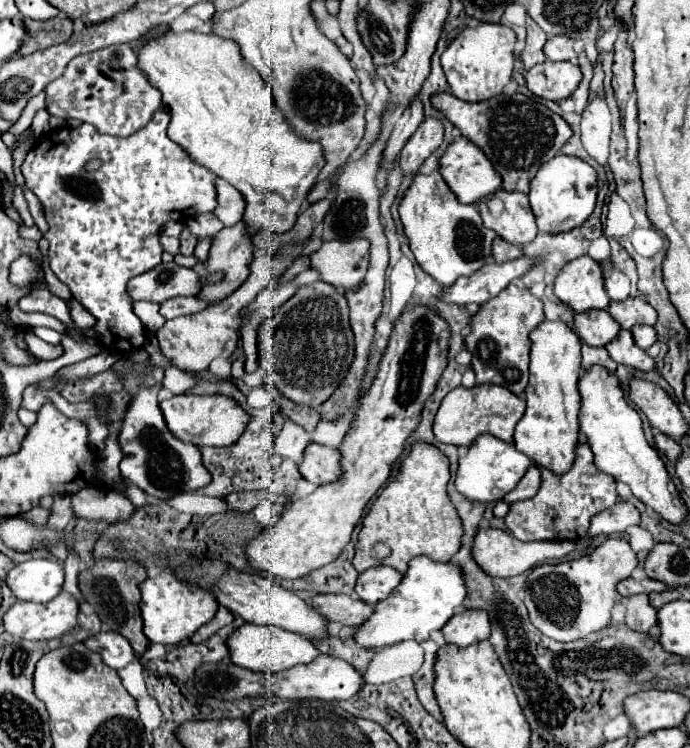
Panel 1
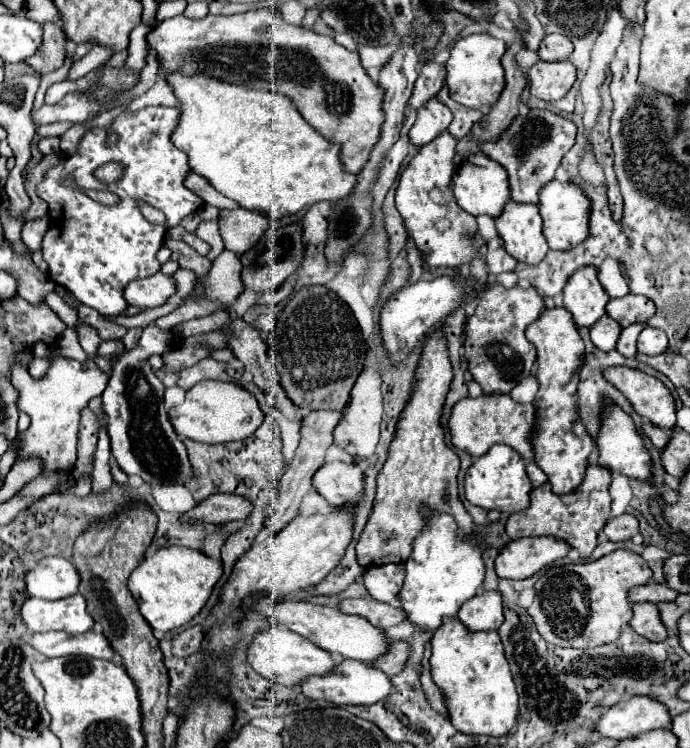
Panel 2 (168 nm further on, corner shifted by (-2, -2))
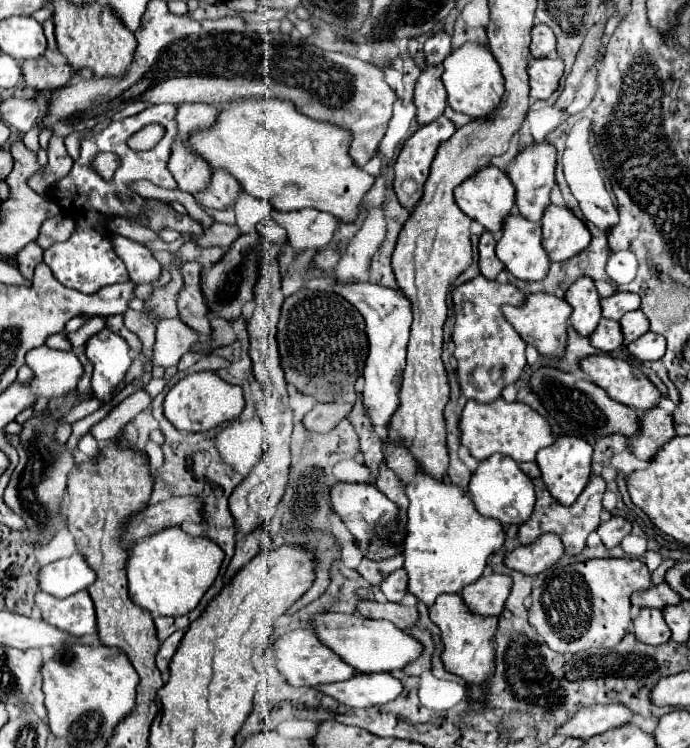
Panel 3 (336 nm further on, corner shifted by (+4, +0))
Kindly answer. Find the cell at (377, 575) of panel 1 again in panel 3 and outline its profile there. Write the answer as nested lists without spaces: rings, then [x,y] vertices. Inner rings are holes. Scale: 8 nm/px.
[[[401,568],[385,578],[385,582],[381,582],[381,590],[389,602],[401,602],[401,598],[407,594],[407,580],[407,572]]]

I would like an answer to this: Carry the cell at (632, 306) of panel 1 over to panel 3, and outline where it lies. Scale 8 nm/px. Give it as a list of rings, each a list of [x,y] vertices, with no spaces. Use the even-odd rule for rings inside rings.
[[[615,292],[613,296],[601,300],[601,308],[603,308],[605,318],[619,320],[625,312],[639,308],[639,296],[631,292]]]

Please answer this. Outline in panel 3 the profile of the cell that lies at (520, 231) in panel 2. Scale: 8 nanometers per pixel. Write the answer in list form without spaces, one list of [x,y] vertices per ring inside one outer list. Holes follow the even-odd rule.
[[[509,216],[503,224],[503,236],[497,242],[497,258],[505,264],[505,268],[519,280],[539,282],[549,272],[549,256],[541,244],[541,224],[529,222],[521,216]]]

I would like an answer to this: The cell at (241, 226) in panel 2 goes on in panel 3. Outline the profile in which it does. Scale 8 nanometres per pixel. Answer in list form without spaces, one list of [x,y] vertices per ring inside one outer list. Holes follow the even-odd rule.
[[[217,168],[211,172],[211,182],[205,190],[195,192],[195,200],[201,206],[211,206],[211,208],[225,208],[225,206],[233,206],[237,202],[239,196],[239,182],[223,168]]]

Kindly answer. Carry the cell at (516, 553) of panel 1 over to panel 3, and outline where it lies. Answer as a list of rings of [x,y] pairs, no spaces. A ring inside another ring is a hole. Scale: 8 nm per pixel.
[[[545,534],[539,538],[539,542],[515,548],[511,554],[507,554],[505,564],[511,570],[519,570],[523,574],[541,574],[549,566],[553,566],[561,556],[561,540],[555,534]]]

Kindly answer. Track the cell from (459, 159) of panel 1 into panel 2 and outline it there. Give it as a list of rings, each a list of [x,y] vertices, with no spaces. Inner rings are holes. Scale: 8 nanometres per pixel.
[[[480,151],[472,154],[468,160],[465,158],[463,162],[459,162],[457,170],[453,172],[451,186],[453,186],[453,194],[459,206],[473,216],[487,214],[495,218],[503,210],[503,204],[509,202],[509,184],[507,184],[505,168]]]

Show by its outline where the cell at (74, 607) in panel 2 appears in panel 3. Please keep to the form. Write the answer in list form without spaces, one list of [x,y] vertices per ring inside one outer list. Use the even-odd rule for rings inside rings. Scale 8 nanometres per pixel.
[[[87,590],[77,592],[69,598],[55,598],[47,592],[39,592],[35,596],[35,604],[41,608],[45,622],[57,626],[67,634],[81,638],[97,632],[95,608]]]

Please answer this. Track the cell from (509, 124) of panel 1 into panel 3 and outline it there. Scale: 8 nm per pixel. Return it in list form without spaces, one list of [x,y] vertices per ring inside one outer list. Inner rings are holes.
[[[535,142],[511,160],[507,176],[513,180],[513,184],[517,188],[517,208],[521,212],[521,216],[531,222],[539,222],[545,208],[551,204],[549,196],[551,196],[551,188],[555,186],[555,162],[557,162],[555,148],[549,142],[545,142],[545,144]]]

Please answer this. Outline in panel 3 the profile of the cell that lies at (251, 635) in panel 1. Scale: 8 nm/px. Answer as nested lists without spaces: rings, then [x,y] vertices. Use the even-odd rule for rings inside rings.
[[[313,628],[307,630],[293,630],[281,636],[275,642],[275,658],[277,658],[277,668],[285,676],[285,680],[293,686],[323,686],[331,682],[341,682],[347,678],[353,678],[357,670],[349,664],[345,664],[331,648],[327,648],[319,636],[315,634]]]

